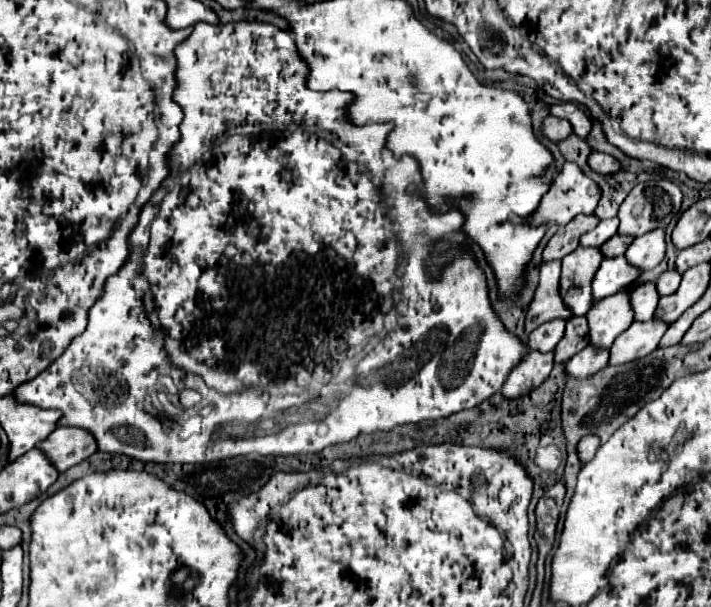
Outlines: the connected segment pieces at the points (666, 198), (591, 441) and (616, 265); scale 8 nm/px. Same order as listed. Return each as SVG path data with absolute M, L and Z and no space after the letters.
M650 179L650 181L644 181L644 183L638 183L630 193L628 197L622 201L620 209L618 209L618 219L620 219L620 225L618 225L618 235L630 235L630 237L640 237L652 229L658 229L658 227L666 227L674 215L680 211L680 203L682 203L682 193L680 189L668 181L668 179Z
M594 435L582 437L580 443L578 443L578 447L576 447L576 449L578 449L578 459L580 459L580 463L588 463L588 461L594 457L598 445L600 445L598 437L594 437Z
M624 257L604 259L592 281L594 301L614 295L618 289L630 285L638 275L640 275L640 271L636 267L632 267Z

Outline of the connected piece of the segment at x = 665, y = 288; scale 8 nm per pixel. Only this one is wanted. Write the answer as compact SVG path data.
M664 271L658 279L656 279L656 289L660 291L660 295L670 295L678 289L678 283L680 283L680 275L674 273L674 271Z

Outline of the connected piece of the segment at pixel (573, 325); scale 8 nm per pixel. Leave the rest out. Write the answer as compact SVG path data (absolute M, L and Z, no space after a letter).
M570 317L566 321L566 333L554 349L554 363L566 363L582 347L588 345L588 323L586 317Z

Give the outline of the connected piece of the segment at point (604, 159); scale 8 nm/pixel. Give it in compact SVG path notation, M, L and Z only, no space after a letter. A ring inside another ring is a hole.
M598 151L590 153L588 165L596 173L616 173L620 169L620 165L618 165L618 161L614 157L610 157L606 153L598 153Z

